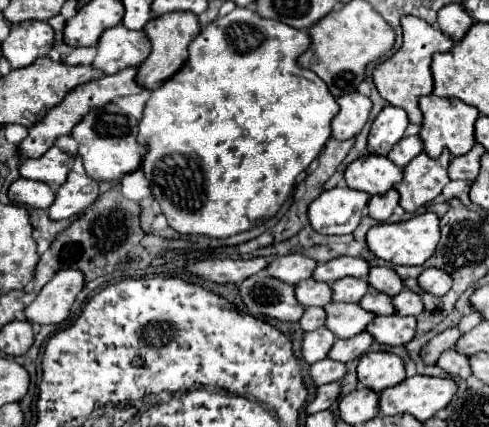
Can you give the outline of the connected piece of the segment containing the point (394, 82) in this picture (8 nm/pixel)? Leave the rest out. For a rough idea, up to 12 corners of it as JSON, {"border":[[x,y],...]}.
{"border":[[404,16],[402,46],[378,62],[380,96],[422,122],[418,98],[432,92],[432,54],[454,42]]}

